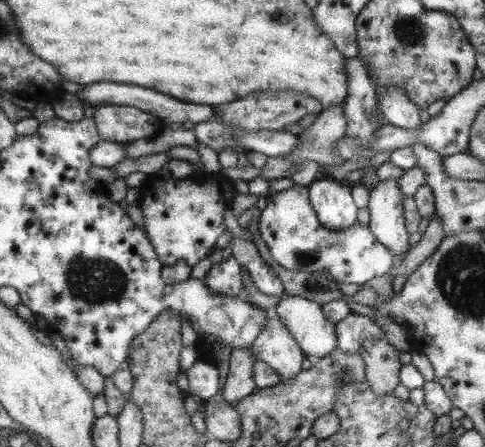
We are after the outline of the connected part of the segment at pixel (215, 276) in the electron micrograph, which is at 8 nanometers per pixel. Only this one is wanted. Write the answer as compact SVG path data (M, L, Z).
M231 255L220 264L212 264L203 277L204 285L225 301L228 297L240 296L243 291L240 269L239 261Z

